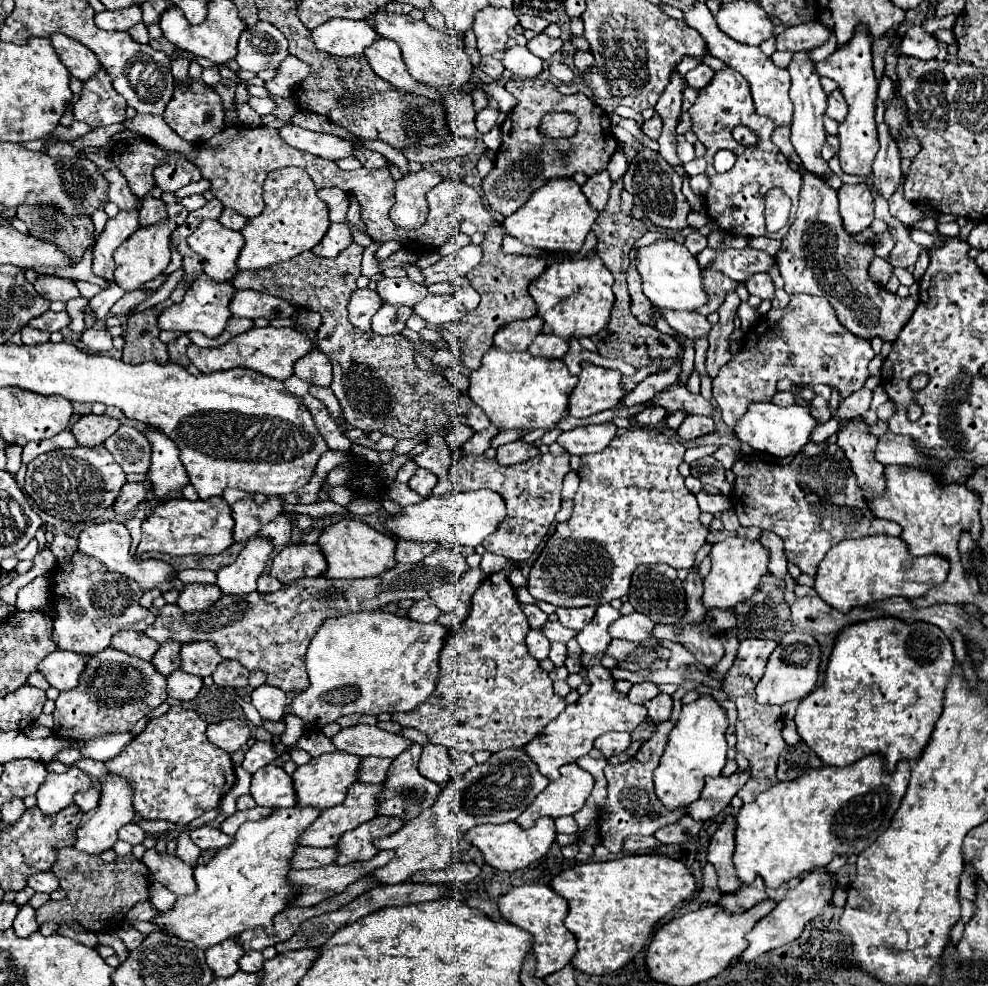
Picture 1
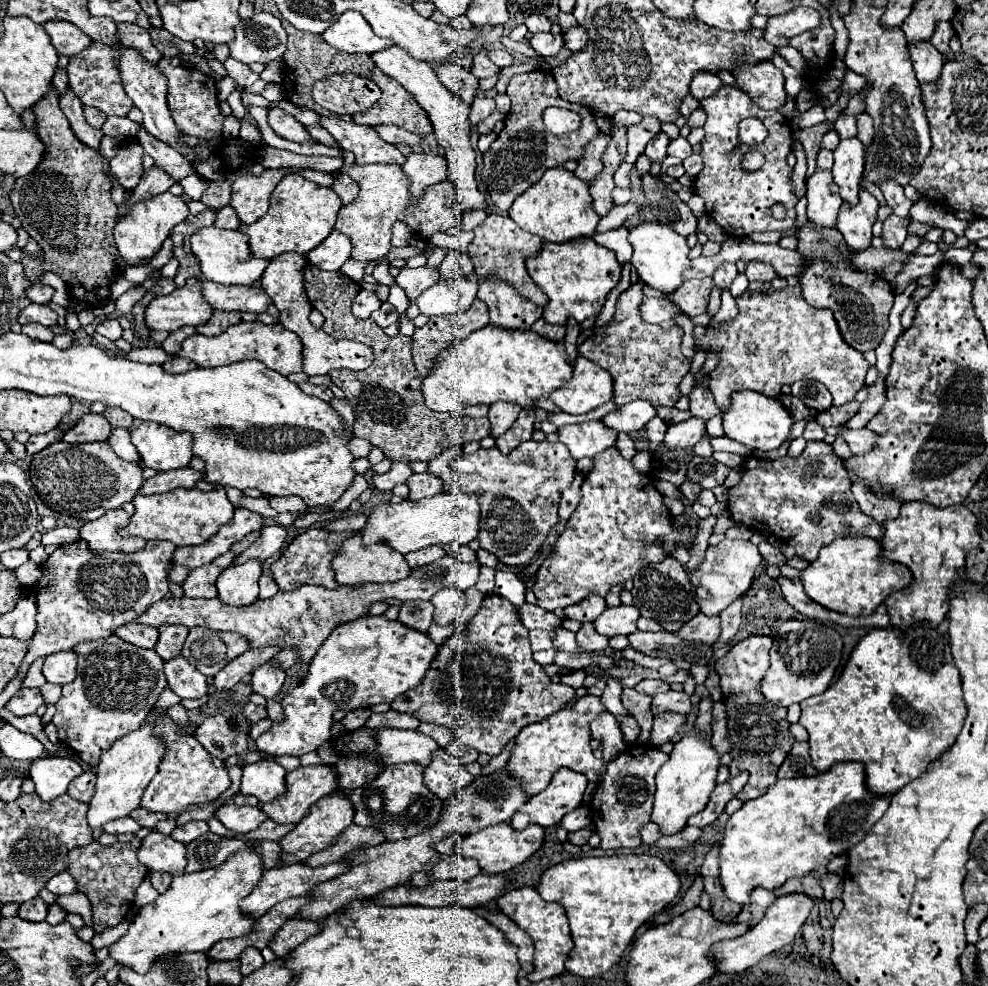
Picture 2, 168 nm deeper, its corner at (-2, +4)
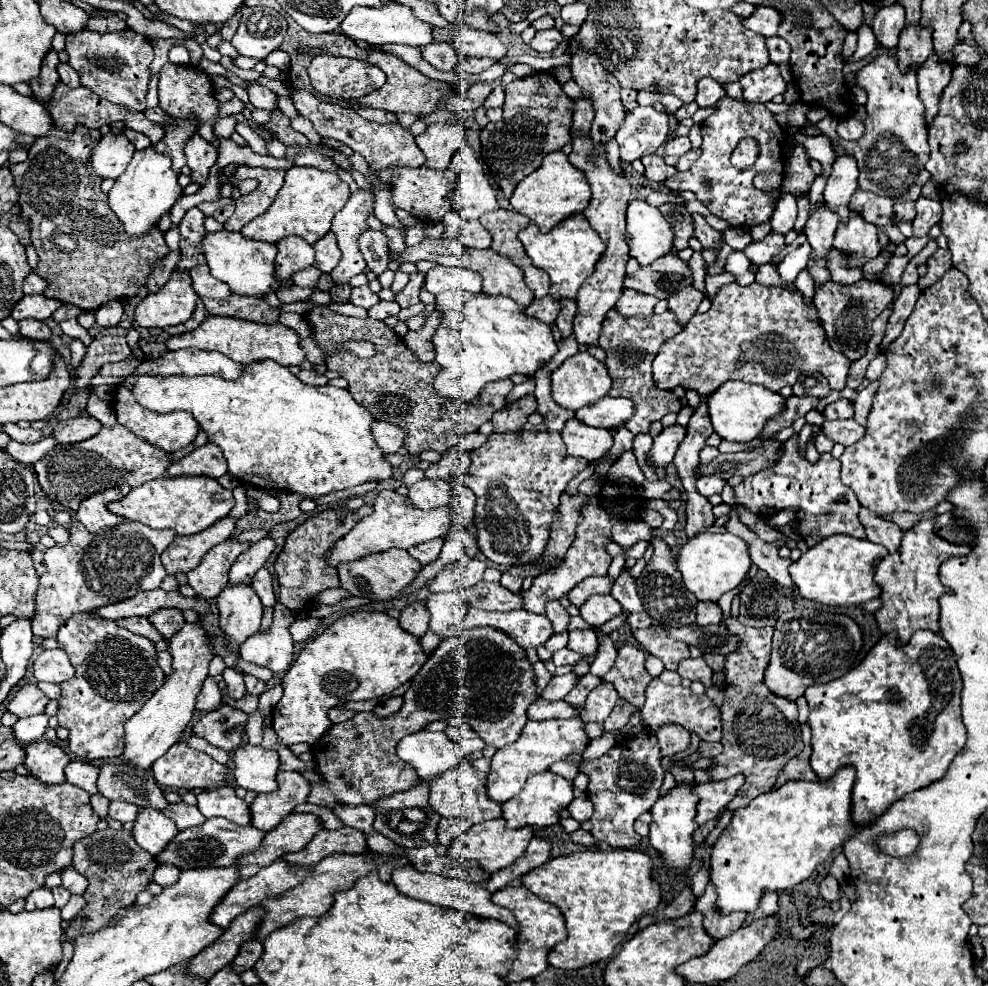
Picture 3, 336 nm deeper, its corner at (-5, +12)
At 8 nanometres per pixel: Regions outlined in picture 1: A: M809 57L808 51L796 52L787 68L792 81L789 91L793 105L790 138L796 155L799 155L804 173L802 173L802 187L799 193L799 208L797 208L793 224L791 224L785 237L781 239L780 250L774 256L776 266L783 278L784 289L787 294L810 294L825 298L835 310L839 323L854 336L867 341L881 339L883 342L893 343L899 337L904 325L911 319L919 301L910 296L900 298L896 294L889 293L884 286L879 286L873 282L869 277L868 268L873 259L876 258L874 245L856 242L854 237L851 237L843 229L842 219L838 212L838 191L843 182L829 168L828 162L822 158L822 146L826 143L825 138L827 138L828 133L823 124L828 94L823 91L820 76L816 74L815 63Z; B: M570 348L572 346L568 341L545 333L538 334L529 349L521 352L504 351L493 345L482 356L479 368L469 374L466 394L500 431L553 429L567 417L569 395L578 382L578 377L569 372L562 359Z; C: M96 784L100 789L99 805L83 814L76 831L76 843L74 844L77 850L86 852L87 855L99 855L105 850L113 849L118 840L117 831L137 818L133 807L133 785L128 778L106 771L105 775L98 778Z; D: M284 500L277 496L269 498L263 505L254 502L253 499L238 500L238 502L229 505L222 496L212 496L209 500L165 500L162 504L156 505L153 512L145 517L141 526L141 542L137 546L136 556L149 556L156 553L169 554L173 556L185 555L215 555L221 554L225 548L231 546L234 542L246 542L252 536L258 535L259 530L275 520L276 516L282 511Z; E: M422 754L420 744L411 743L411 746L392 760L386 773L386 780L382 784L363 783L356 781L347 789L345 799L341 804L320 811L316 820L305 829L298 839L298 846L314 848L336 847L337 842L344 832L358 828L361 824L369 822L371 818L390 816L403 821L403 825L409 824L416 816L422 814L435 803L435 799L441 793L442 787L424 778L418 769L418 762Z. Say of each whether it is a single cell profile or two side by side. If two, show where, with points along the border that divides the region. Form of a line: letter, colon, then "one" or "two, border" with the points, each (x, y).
A: two, border (804, 171), (807, 170), (818, 175), (831, 188), (837, 191)
B: two, border (528, 349), (533, 355), (561, 359)
C: one
D: two, border (231, 505), (230, 511), (233, 521), (232, 539), (234, 541)
E: two, border (382, 784), (375, 798), (377, 814)

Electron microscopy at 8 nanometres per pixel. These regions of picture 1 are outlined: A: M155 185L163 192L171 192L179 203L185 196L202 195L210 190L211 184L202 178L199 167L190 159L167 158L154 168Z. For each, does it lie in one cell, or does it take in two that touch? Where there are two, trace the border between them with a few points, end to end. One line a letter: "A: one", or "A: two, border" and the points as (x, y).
A: two, border (202, 178), (188, 183), (173, 193)

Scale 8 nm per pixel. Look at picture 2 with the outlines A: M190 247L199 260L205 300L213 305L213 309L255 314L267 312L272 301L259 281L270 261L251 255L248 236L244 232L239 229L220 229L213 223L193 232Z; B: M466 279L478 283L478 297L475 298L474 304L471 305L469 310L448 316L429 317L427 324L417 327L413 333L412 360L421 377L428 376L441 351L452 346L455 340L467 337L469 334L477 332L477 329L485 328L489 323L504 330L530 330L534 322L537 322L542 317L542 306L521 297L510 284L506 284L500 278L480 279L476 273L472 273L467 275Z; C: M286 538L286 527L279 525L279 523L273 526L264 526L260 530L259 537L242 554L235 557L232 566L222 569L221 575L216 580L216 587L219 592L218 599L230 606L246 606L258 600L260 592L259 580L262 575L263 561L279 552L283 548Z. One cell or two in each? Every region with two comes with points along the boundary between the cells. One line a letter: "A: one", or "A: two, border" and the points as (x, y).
A: two, border (202, 279), (211, 279), (223, 284), (258, 284)
B: two, border (477, 297), (486, 304), (490, 322)
C: two, border (262, 561), (257, 557), (253, 557), (246, 559), (242, 563), (232, 565)

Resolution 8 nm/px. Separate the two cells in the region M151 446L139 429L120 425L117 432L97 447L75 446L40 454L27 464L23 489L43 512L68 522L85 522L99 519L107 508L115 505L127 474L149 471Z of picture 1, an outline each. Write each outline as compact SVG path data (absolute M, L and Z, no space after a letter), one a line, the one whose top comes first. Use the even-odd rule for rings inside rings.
M120 425L117 432L105 440L105 449L111 452L113 459L121 466L125 474L149 471L151 446L146 435L139 429Z
M104 445L97 447L75 446L40 454L27 466L23 489L43 512L68 522L85 522L99 519L107 508L115 505L127 475Z

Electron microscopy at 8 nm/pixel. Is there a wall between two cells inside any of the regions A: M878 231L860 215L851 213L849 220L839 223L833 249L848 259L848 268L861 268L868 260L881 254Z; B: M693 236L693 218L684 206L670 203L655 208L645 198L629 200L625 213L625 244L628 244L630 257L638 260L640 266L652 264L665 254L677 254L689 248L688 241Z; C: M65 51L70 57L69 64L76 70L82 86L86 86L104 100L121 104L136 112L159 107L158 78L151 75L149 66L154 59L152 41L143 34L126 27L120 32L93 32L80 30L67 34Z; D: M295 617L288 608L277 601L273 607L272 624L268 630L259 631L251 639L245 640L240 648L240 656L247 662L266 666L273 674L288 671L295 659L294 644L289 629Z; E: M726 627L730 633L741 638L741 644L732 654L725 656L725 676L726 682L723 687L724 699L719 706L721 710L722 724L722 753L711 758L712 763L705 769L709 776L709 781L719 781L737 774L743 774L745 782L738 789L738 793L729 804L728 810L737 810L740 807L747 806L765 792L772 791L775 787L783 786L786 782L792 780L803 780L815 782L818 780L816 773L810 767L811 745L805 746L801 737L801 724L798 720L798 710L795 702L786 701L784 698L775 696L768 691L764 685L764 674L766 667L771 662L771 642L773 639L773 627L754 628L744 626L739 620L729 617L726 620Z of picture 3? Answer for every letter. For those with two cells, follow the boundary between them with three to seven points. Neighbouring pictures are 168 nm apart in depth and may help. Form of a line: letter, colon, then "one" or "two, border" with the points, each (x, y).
A: one
B: two, border (659, 208), (659, 211), (672, 229), (671, 252)
C: two, border (151, 75), (147, 80), (147, 91), (145, 93), (146, 108)
D: one
E: two, border (805, 746), (783, 766), (778, 773), (775, 786)

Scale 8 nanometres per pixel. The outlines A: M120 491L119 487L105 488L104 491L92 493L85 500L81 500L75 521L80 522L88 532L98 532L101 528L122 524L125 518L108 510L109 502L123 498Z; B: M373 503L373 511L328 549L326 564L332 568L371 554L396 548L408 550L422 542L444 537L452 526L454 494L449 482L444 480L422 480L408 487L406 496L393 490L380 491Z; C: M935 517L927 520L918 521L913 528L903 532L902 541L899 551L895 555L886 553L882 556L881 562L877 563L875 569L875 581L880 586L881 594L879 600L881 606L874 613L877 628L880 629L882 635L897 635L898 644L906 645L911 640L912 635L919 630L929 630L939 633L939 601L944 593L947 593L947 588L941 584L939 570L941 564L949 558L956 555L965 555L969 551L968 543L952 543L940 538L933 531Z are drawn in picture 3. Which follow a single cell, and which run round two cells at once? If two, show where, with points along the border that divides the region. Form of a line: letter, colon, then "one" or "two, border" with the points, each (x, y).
A: one
B: two, border (407, 495), (409, 500), (420, 509), (426, 510), (441, 506), (452, 507)
C: one

